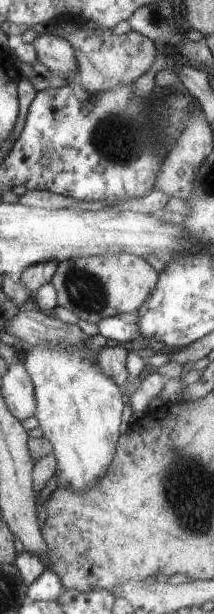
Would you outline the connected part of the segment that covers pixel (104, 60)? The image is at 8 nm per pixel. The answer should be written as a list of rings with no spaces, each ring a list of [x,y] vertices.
[[[47,26],[48,33],[65,38],[74,47],[79,73],[76,83],[84,87],[92,97],[93,94],[108,92],[115,86],[134,83],[138,77],[149,71],[157,55],[152,38],[145,37],[133,29],[117,37],[113,35],[112,30],[105,30],[101,35],[85,35],[81,31],[57,34],[57,31],[52,30],[53,28],[55,26]]]

